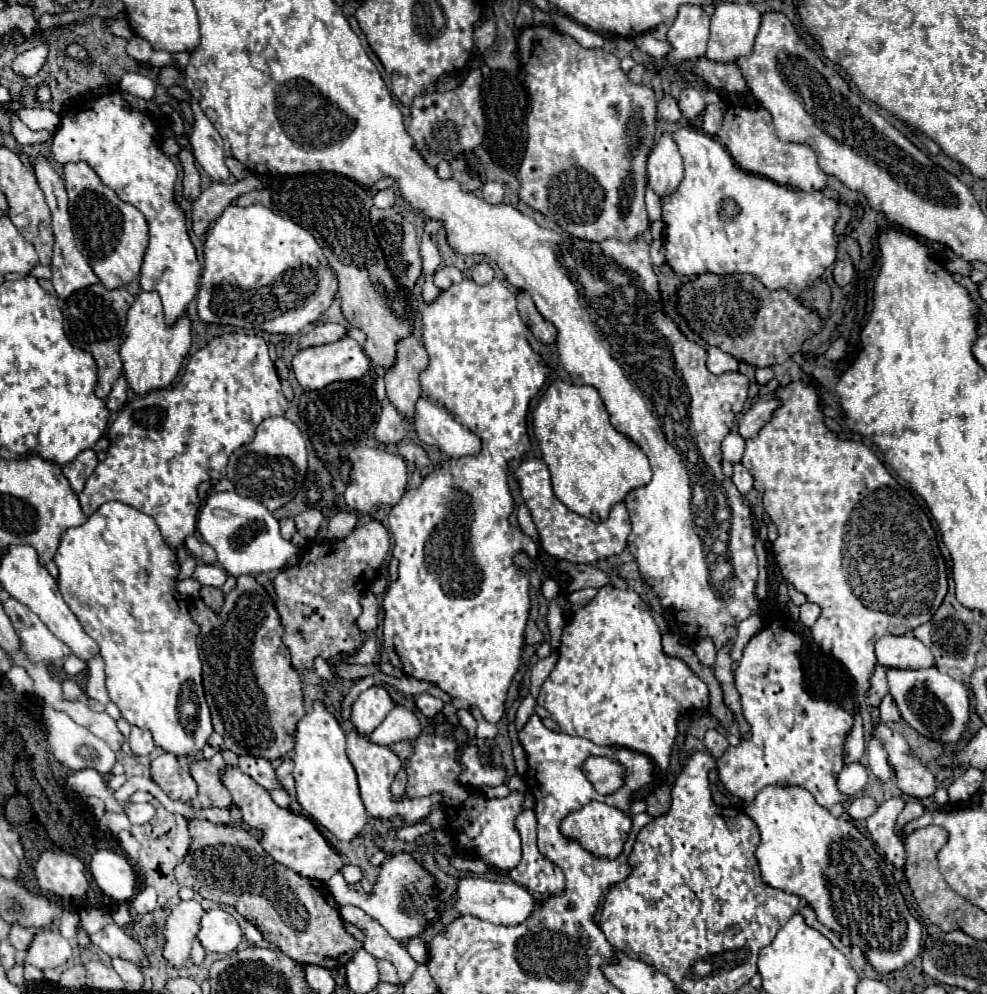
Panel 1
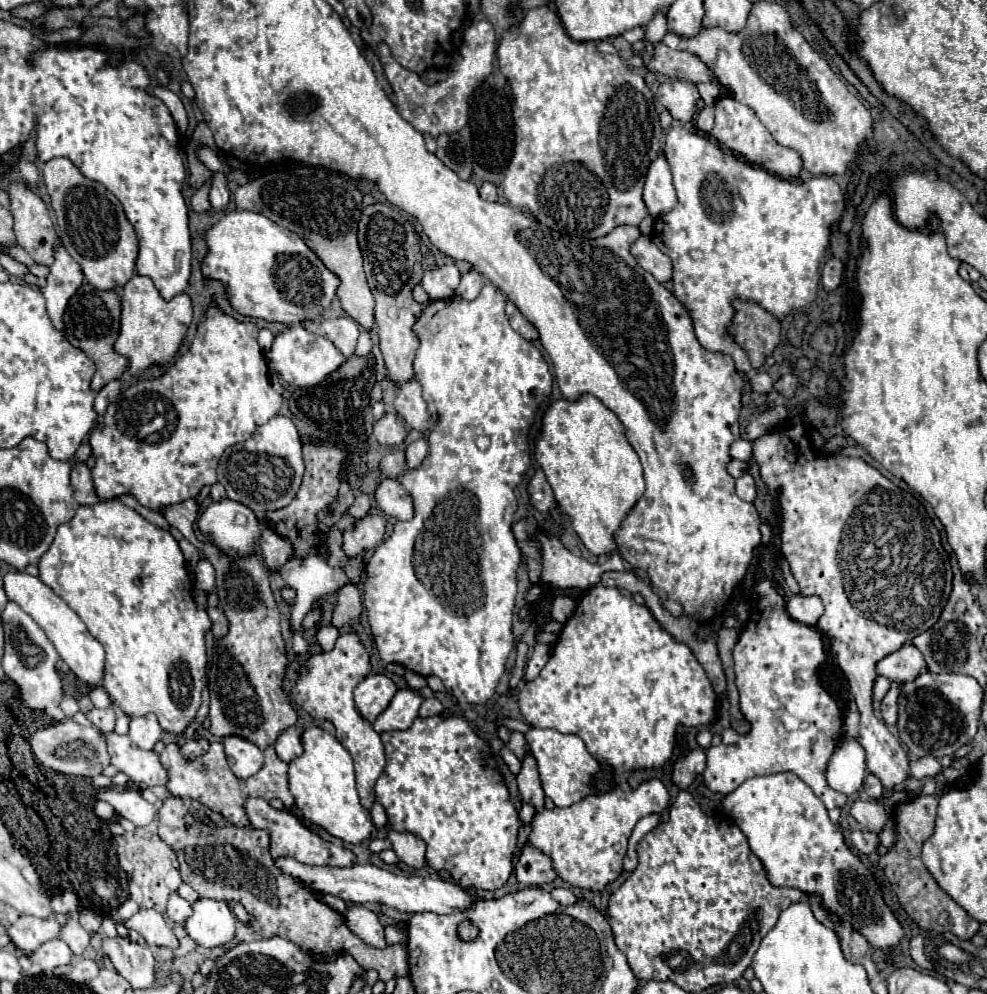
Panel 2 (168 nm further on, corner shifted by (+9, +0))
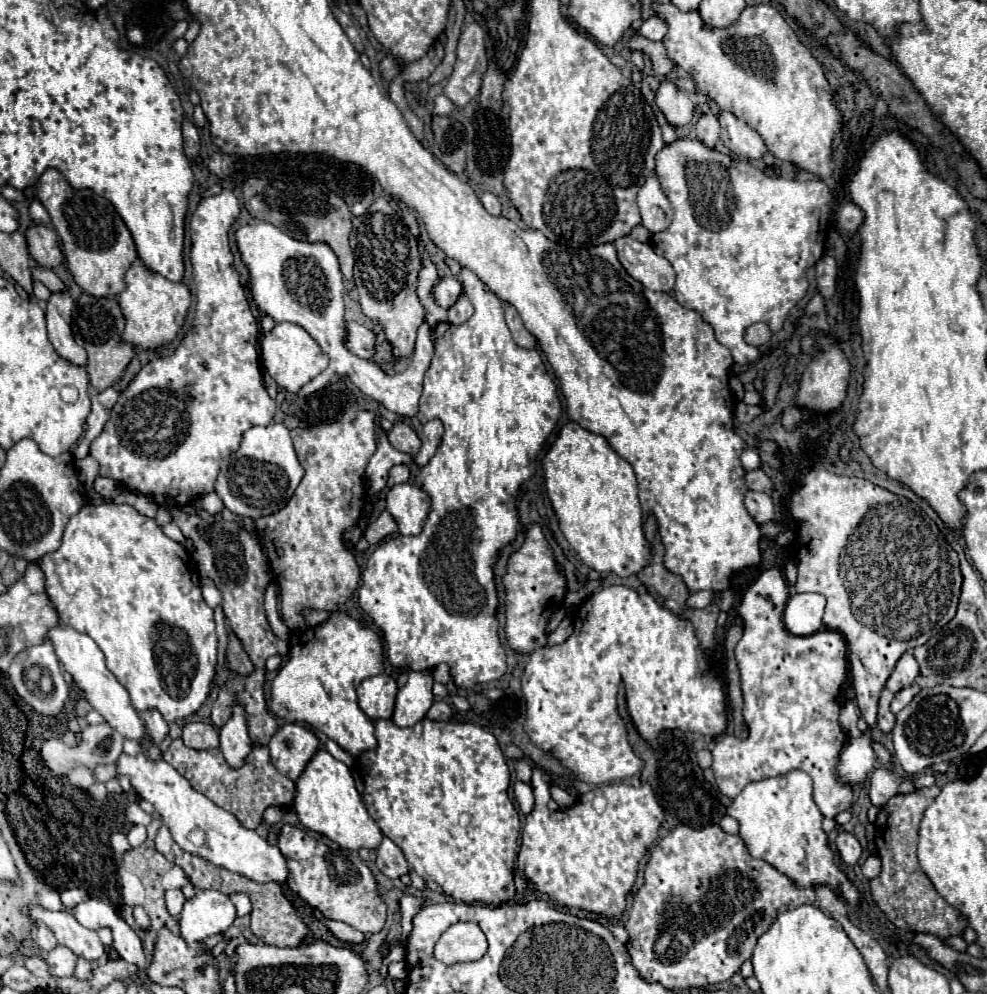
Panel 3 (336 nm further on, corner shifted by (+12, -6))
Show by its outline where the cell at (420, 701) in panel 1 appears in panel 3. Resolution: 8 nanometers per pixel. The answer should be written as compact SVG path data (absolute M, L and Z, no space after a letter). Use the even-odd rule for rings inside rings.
M445 701L433 703L433 707L431 707L429 713L427 713L427 717L433 719L433 721L449 721L451 715L453 715L453 709L451 709Z

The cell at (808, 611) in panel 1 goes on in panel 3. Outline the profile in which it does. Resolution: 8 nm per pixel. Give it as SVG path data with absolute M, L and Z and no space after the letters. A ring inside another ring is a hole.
M795 593L785 607L783 623L789 633L805 637L823 627L825 597L821 593Z

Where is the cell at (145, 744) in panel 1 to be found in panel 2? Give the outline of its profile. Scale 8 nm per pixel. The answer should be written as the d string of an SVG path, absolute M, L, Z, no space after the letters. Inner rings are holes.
M148 713L144 717L134 717L130 721L128 737L130 737L132 745L136 745L140 749L150 751L158 743L160 735L162 735L162 729L160 729L160 725L152 713Z

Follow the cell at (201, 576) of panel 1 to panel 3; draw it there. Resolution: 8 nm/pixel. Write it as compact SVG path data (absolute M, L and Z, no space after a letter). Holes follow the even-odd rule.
M201 579L201 589L203 589L205 603L215 609L221 603L221 591L215 587L215 583L211 579Z

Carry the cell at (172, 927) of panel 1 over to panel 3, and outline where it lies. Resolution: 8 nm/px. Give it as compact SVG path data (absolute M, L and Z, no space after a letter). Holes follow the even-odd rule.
M167 889L165 891L165 903L167 903L167 909L173 917L179 917L181 915L181 909L183 909L183 903L185 903L185 895L181 889Z

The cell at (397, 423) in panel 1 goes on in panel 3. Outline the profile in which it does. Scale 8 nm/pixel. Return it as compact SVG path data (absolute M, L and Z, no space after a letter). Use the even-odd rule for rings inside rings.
M395 423L387 437L389 437L389 443L397 451L403 451L403 453L409 453L409 455L415 455L421 447L421 439L417 437L417 433L407 423Z

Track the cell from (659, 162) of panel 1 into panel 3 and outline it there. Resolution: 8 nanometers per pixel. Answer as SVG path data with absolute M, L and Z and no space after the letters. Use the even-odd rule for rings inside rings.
M649 177L647 183L639 191L639 211L641 211L641 225L651 233L661 233L669 227L673 219L671 203L667 201L659 179Z

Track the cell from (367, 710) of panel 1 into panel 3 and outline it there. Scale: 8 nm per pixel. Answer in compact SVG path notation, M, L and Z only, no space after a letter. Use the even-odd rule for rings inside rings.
M387 673L369 677L357 687L359 707L371 719L391 719L397 689L395 679Z

